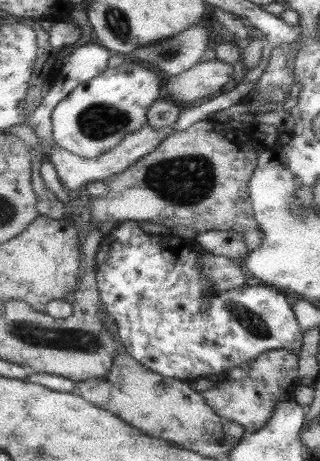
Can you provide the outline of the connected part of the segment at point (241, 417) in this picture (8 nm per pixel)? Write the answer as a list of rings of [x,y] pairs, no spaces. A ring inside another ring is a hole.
[[[289,350],[265,351],[252,358],[244,367],[246,377],[240,380],[225,378],[203,391],[202,397],[221,419],[238,424],[248,435],[267,424],[278,400],[293,397],[297,387],[298,357]]]

